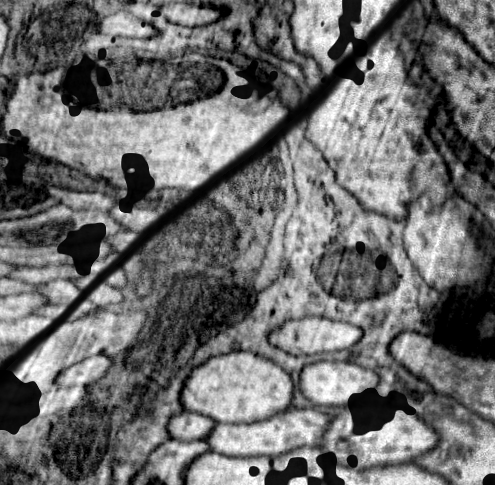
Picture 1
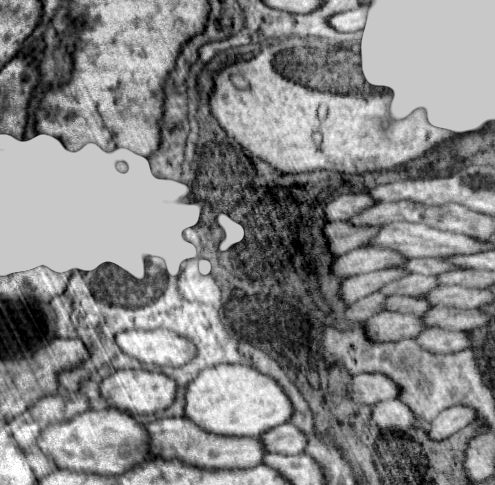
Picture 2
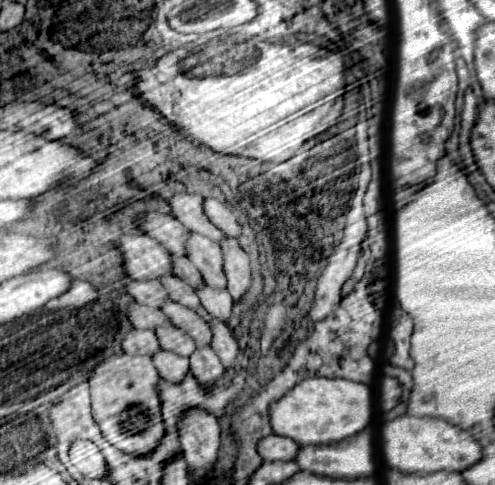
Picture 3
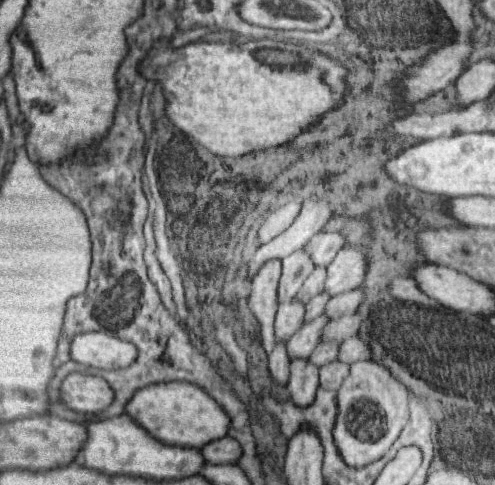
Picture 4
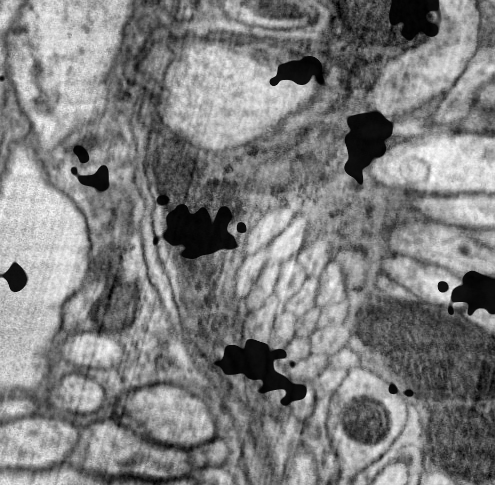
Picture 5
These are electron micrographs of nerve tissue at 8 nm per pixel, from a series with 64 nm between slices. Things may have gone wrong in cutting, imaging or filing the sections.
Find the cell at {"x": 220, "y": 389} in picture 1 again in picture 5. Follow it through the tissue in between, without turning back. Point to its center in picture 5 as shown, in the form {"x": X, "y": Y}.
{"x": 163, "y": 415}

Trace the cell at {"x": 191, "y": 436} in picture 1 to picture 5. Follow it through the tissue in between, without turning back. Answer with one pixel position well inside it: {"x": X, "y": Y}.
{"x": 213, "y": 454}

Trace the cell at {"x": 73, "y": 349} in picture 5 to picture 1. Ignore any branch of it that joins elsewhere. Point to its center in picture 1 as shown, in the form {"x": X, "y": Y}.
{"x": 306, "y": 336}

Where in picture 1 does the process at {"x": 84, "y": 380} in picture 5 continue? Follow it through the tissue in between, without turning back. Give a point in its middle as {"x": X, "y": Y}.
{"x": 328, "y": 383}

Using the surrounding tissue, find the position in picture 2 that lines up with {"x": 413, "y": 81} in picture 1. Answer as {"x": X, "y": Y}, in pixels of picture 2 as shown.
{"x": 69, "y": 94}

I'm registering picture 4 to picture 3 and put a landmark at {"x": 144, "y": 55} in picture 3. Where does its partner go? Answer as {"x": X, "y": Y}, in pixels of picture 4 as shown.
{"x": 362, "y": 56}

